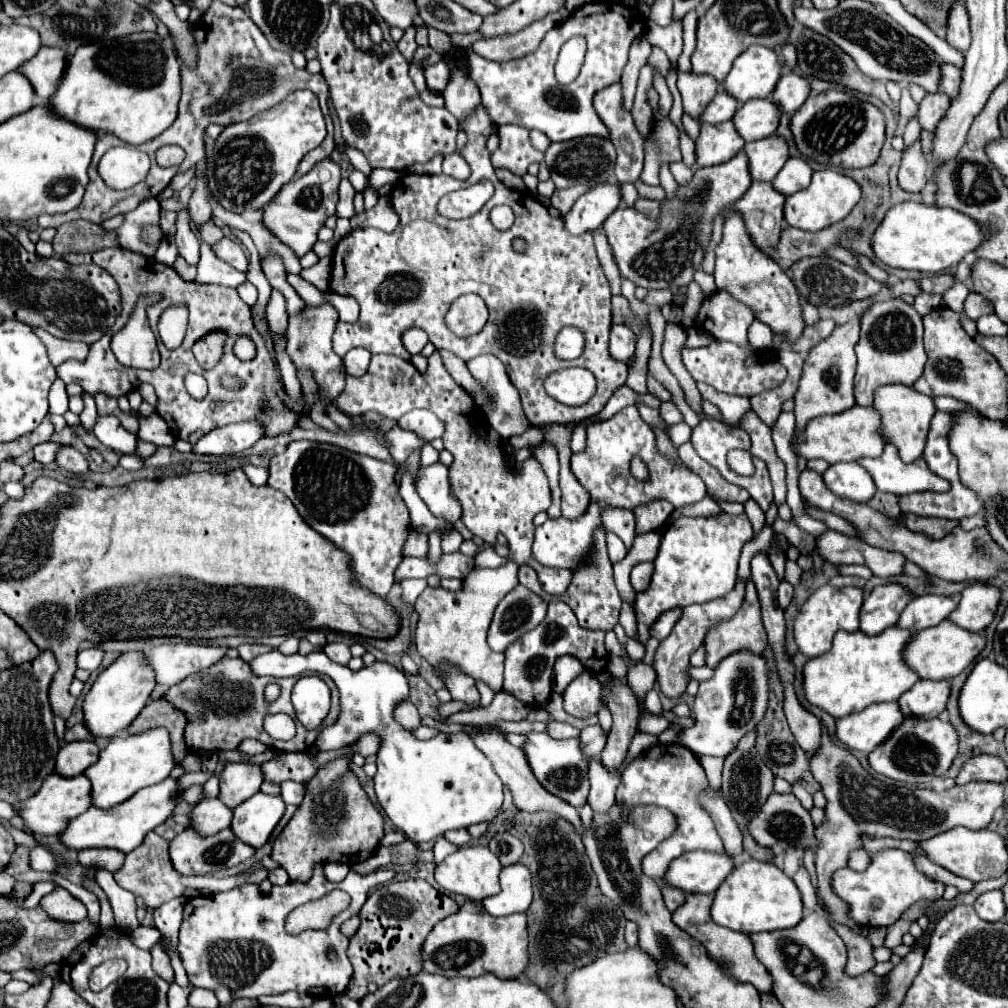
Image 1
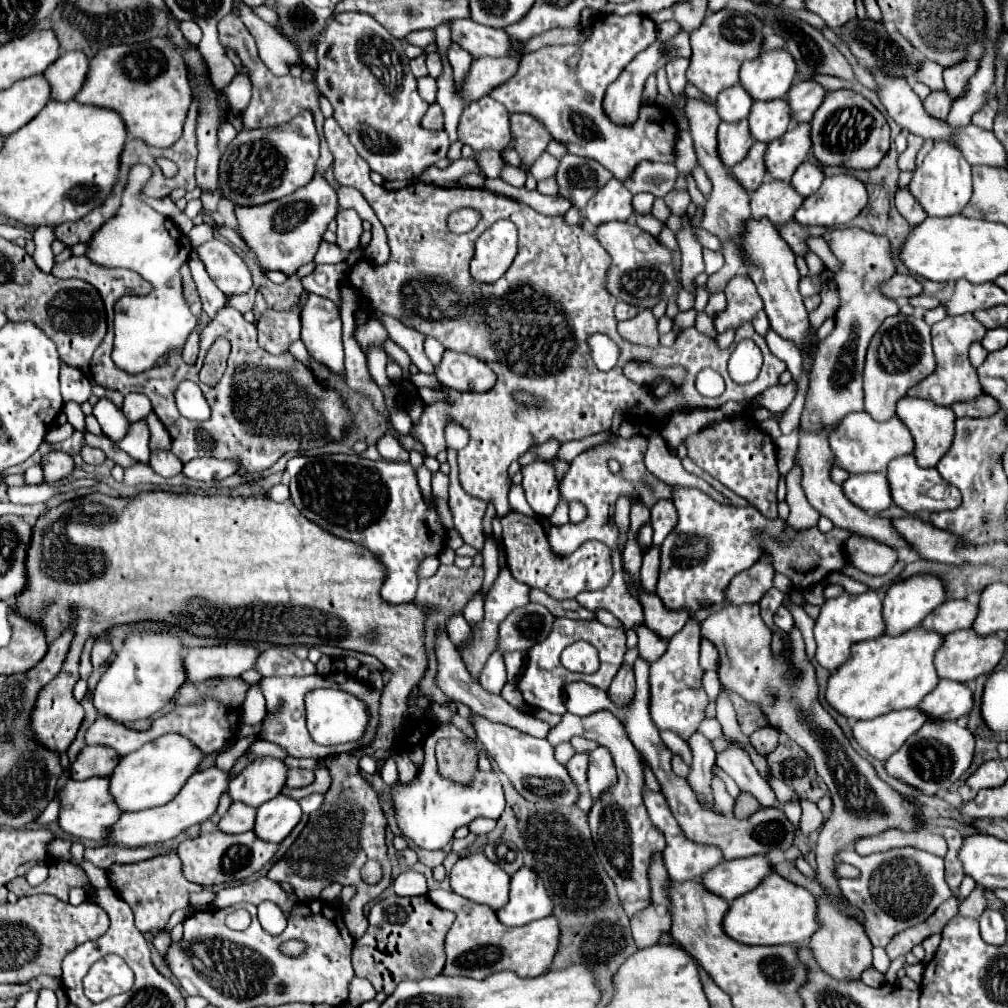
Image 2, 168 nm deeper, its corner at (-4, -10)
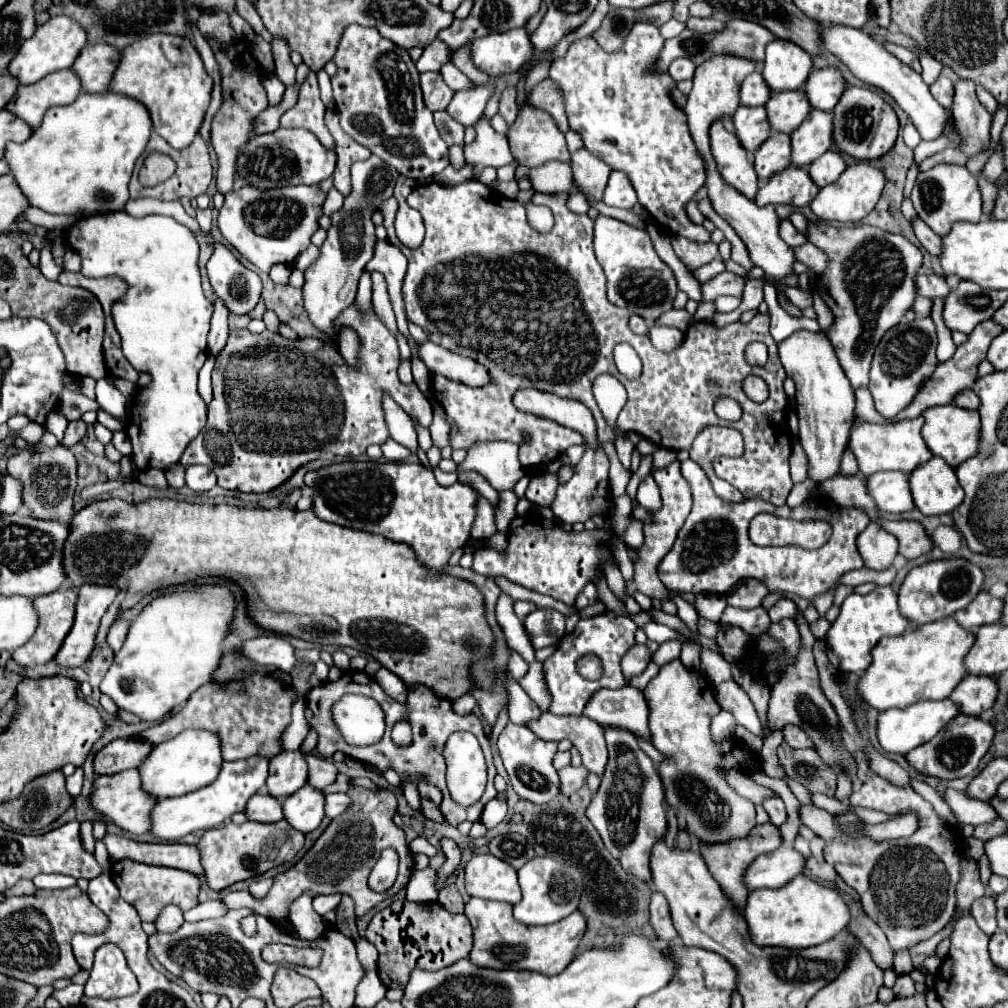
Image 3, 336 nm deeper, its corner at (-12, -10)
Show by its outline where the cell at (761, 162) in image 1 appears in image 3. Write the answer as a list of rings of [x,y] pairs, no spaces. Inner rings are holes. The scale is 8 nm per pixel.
[[[811,110],[805,122],[791,134],[791,142],[793,166],[807,168],[833,146],[833,114]]]

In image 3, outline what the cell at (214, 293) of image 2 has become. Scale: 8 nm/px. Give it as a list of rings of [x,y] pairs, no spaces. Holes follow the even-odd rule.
[[[215,300],[215,312],[211,316],[211,328],[209,328],[209,334],[207,334],[207,346],[209,346],[211,356],[217,356],[221,352],[221,348],[225,346],[225,340],[229,336],[227,314],[229,312],[223,306],[223,302],[221,300]]]

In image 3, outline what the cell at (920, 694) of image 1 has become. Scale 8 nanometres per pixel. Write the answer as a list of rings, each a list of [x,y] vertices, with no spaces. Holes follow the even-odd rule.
[[[965,676],[949,696],[963,714],[979,716],[983,710],[993,708],[997,698],[997,680],[991,676]]]

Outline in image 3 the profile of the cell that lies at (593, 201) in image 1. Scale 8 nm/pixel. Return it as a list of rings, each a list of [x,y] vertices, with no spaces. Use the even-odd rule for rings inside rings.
[[[621,170],[611,172],[603,202],[609,206],[617,206],[617,208],[633,208],[637,204],[637,194],[625,172]]]

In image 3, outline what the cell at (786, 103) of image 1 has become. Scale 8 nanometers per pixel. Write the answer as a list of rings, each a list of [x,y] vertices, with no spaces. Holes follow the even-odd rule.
[[[837,66],[813,70],[809,74],[807,84],[805,84],[811,106],[825,110],[825,112],[831,112],[837,106],[843,90],[845,90],[845,84],[847,82]]]

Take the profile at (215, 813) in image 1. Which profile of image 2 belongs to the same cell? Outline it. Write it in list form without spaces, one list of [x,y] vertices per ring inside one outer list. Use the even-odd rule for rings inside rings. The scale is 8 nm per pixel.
[[[233,802],[225,816],[219,820],[219,830],[225,834],[241,834],[251,830],[255,824],[255,808],[249,808],[245,804]]]

